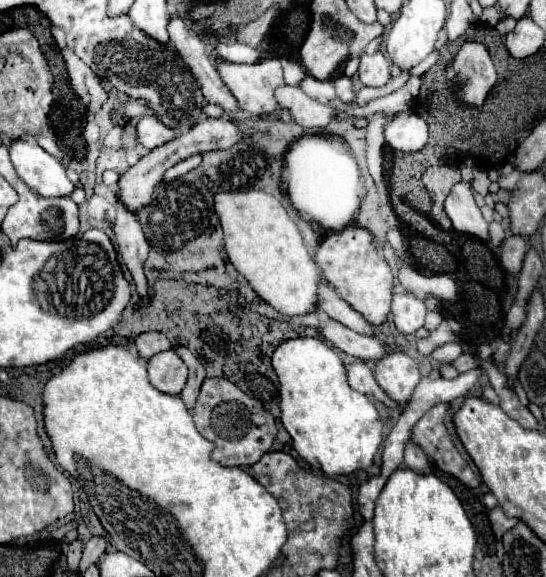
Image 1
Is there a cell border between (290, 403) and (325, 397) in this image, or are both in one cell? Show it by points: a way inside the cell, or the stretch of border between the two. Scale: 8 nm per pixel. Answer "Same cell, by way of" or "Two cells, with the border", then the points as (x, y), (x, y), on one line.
Same cell, by way of (307, 401)

